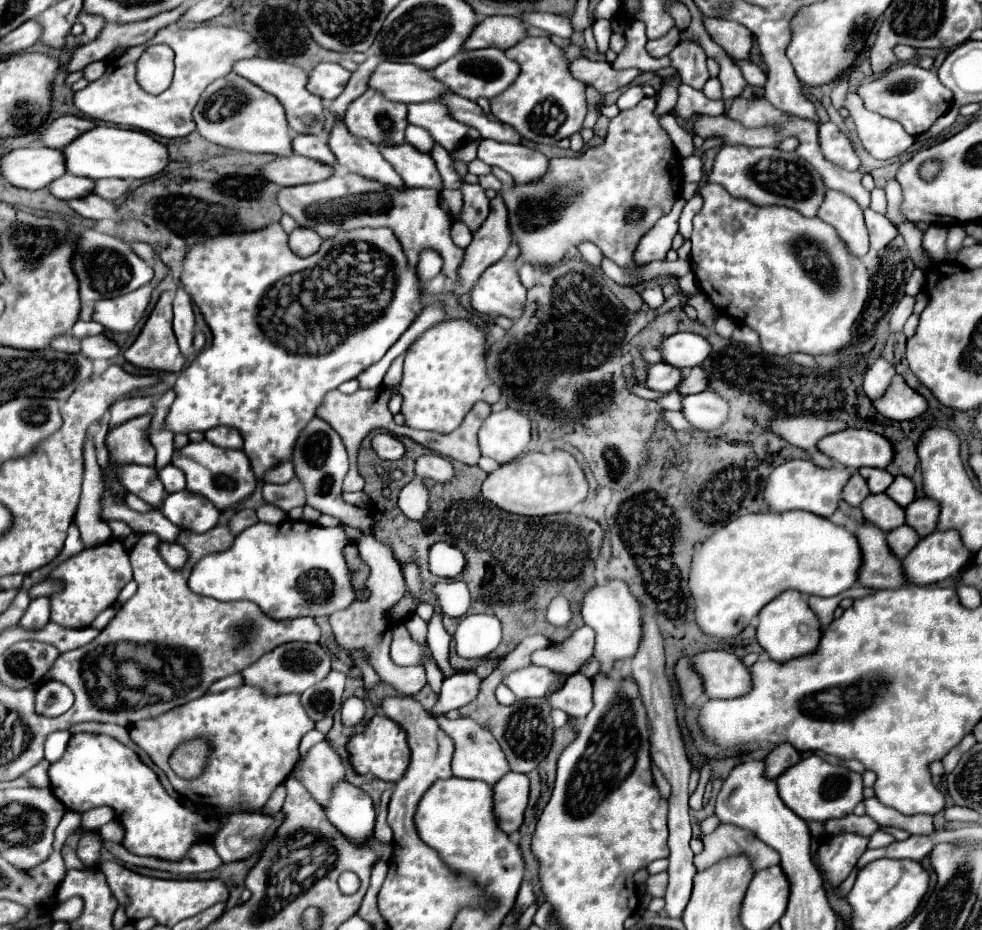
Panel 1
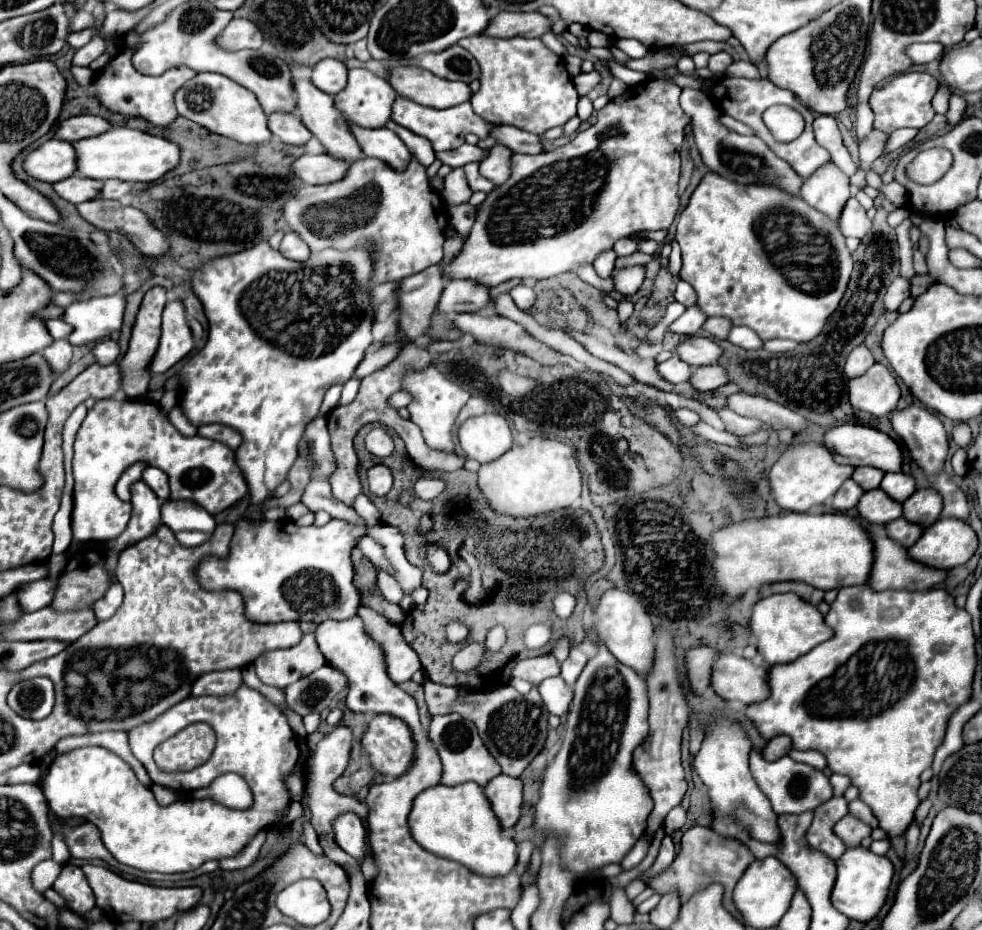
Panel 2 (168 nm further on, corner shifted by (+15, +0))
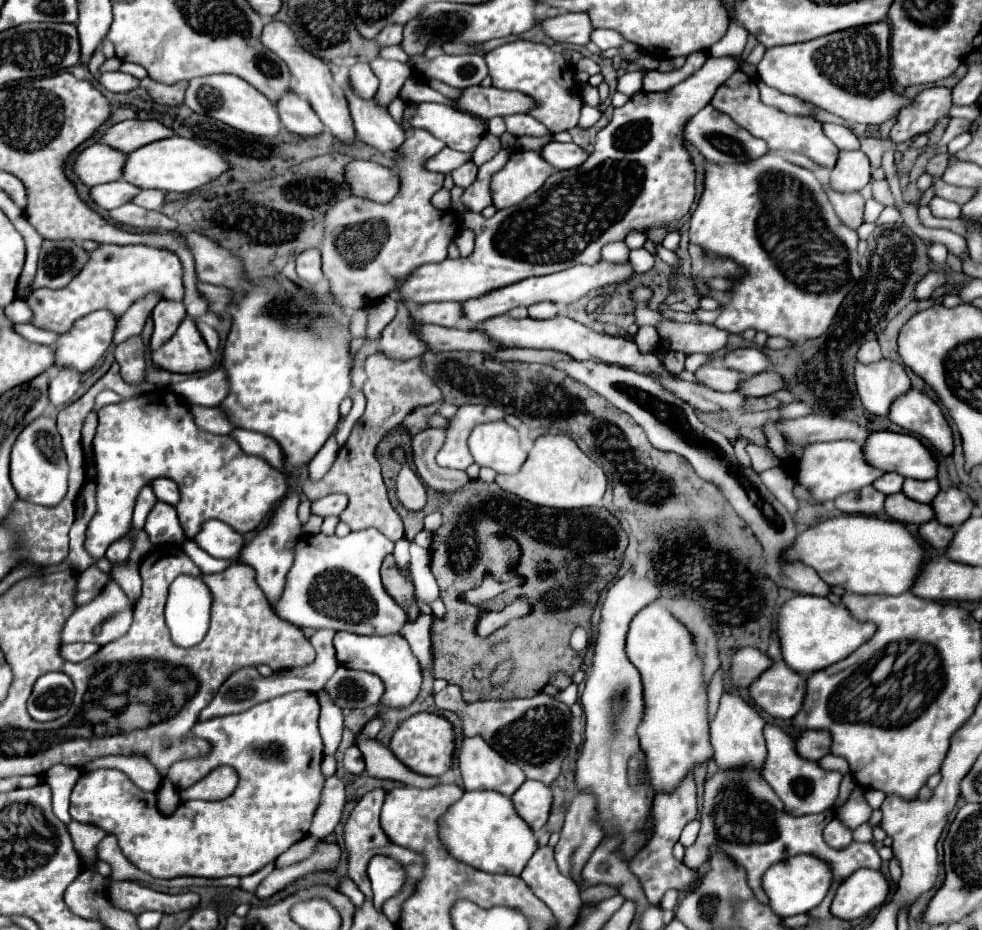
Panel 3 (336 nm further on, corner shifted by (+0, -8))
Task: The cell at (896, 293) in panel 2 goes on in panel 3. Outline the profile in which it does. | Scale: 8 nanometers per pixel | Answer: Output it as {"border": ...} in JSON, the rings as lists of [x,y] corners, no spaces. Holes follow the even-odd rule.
{"border":[[[930,271],[914,289],[914,299],[916,301],[924,301],[932,295],[932,291],[936,287],[942,287],[944,285],[944,273],[942,271]]]}

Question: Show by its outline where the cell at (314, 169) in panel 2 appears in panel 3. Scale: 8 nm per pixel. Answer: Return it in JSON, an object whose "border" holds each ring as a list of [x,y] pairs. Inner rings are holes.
{"border":[[[352,161],[344,169],[344,183],[356,197],[386,203],[396,195],[398,179],[388,167],[372,161]]]}

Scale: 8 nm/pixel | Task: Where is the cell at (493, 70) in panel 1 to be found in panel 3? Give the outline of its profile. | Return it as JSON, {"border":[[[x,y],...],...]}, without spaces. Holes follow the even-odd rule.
{"border":[[[420,55],[420,59],[412,59],[412,65],[422,79],[436,77],[458,89],[480,85],[488,77],[488,65],[480,55],[440,55],[432,61],[424,61]]]}

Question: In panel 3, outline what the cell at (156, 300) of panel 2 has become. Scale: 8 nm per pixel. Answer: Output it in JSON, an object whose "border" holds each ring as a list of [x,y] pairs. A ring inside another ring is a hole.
{"border":[[[162,299],[152,311],[154,333],[152,333],[152,339],[150,339],[150,351],[160,349],[176,333],[176,327],[180,325],[180,321],[184,317],[186,317],[186,309],[180,301]]]}

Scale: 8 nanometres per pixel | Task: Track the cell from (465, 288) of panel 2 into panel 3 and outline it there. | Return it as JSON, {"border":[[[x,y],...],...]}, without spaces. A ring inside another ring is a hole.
{"border":[[[446,301],[446,303],[426,303],[412,309],[414,321],[420,323],[436,323],[442,327],[458,327],[464,319],[462,303]]]}

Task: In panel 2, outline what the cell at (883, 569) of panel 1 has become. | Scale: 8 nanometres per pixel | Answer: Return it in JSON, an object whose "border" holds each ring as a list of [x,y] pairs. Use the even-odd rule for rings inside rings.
{"border":[[[873,535],[873,541],[875,541],[875,563],[873,563],[869,585],[875,591],[885,591],[885,589],[923,591],[923,589],[931,589],[947,579],[947,569],[935,569],[935,567],[923,565],[923,563],[911,559],[905,545],[893,541],[889,537],[875,537],[875,535]]]}

